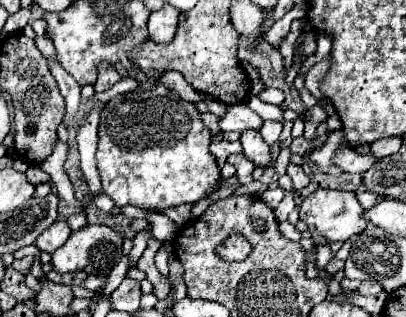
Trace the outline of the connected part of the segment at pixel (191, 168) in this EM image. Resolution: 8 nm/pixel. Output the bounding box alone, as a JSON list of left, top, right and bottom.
[96,71,220,211]

